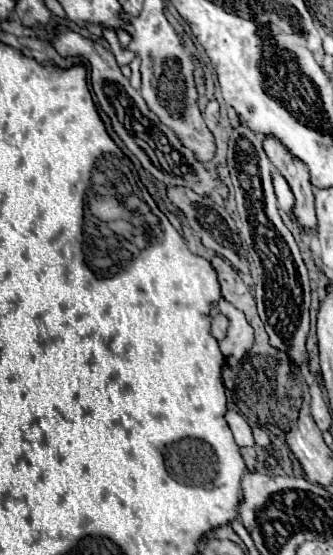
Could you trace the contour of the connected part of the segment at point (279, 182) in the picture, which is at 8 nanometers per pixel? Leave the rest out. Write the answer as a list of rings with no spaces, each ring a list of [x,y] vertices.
[[[272,171],[272,181],[274,181],[274,191],[276,191],[276,197],[278,197],[278,207],[284,209],[290,217],[290,221],[298,227],[298,223],[294,221],[294,193],[288,185],[288,181],[278,173],[278,171]]]

